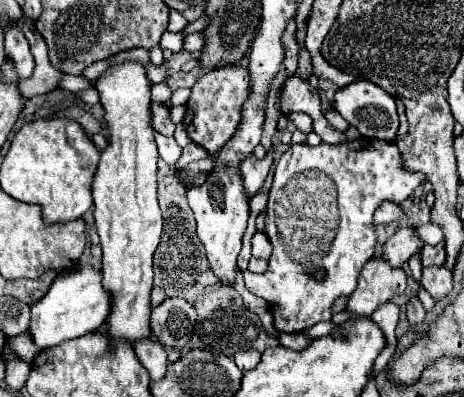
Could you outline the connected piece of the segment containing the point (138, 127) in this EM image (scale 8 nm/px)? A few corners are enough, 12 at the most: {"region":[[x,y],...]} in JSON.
{"region":[[146,66],[96,80],[108,334],[150,336],[162,236]]}

